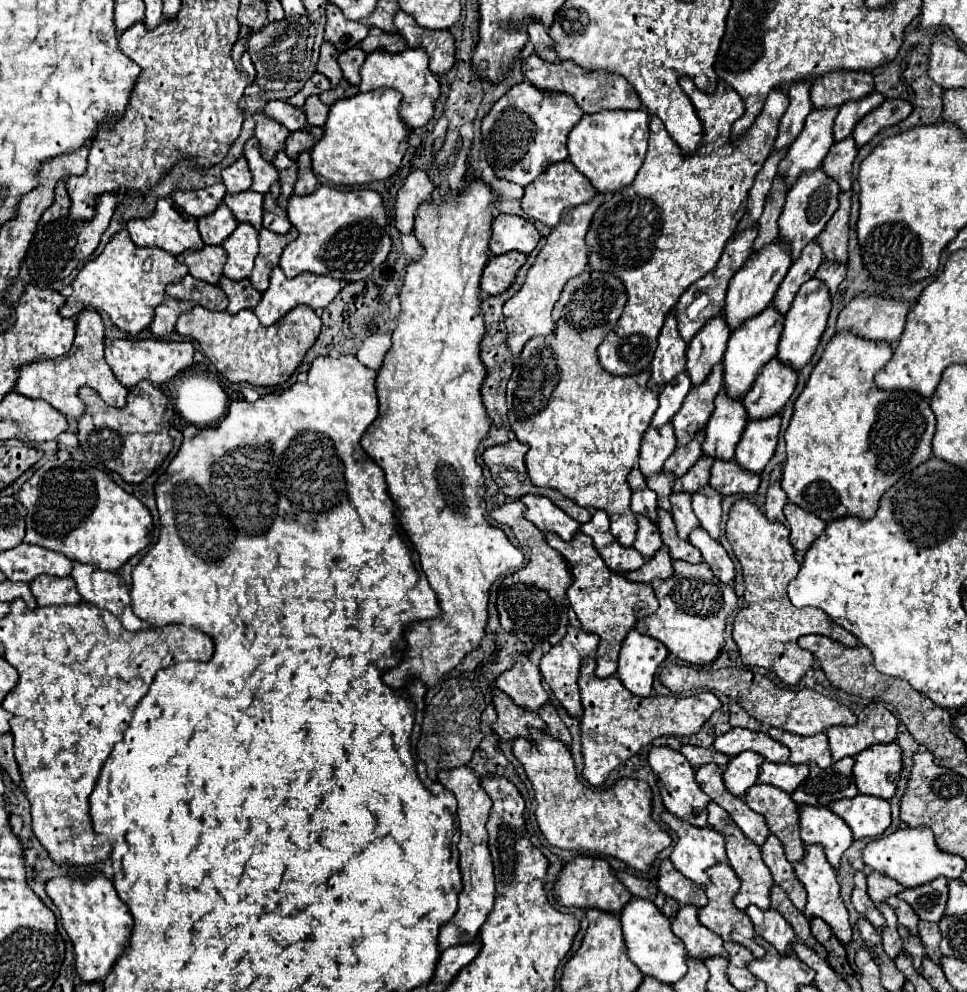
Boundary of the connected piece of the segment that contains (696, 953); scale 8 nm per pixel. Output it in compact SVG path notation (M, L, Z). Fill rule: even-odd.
M681 906L671 922L671 930L679 940L683 940L687 954L693 958L727 956L723 940L697 922L697 906Z

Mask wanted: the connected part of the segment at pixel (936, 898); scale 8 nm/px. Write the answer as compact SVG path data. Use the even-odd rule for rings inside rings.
M935 878L927 884L905 888L897 898L905 900L921 920L939 922L947 904L947 878Z

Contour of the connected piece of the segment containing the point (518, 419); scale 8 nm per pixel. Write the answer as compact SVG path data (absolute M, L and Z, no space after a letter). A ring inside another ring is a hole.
M587 268L577 278L571 278L553 308L555 330L549 336L531 338L515 360L515 370L507 384L507 416L517 440L529 444L525 464L535 486L555 488L583 508L605 510L611 520L611 534L621 542L621 546L631 546L635 542L637 518L631 512L631 488L627 484L627 474L639 460L643 430L649 428L659 406L657 396L661 388L649 384L650 370L633 376L613 376L599 364L597 348L607 332L611 332L617 324L625 302L627 292L623 282L609 272Z

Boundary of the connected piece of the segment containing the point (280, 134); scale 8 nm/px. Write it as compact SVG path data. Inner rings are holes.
M255 114L253 116L257 126L255 126L255 138L259 140L261 146L261 156L269 162L275 160L275 154L281 152L285 148L285 140L291 134L289 130L285 130L283 124L279 124L273 118L267 118L265 114Z

